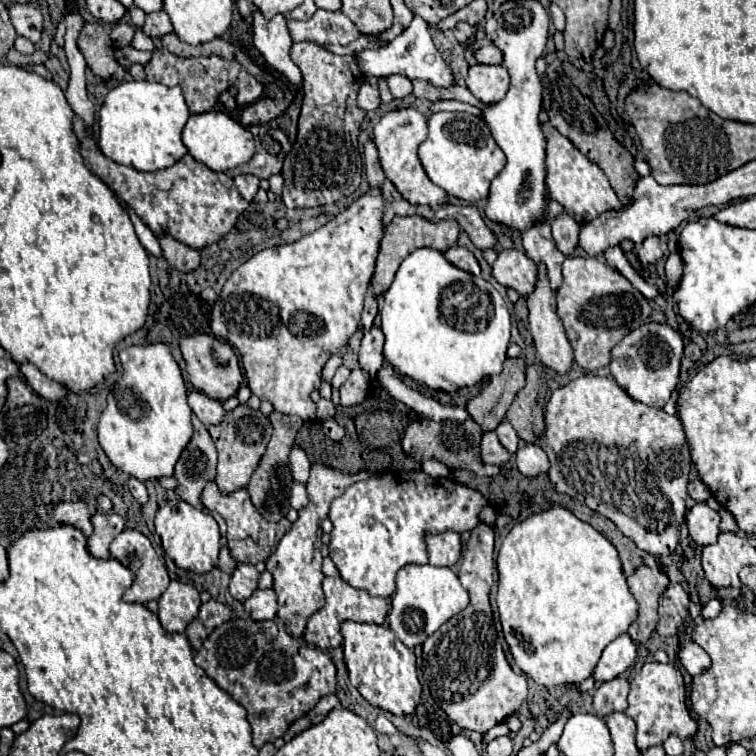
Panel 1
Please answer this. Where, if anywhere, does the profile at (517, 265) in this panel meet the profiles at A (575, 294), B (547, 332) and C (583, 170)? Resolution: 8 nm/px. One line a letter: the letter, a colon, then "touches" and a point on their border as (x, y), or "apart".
A: apart
B: touches (537, 283)
C: apart

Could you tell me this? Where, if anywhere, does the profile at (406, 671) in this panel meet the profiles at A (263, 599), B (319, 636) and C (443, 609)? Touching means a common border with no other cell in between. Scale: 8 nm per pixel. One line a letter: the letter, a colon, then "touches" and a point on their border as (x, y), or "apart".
A: apart
B: touches (356, 621)
C: touches (397, 637)

